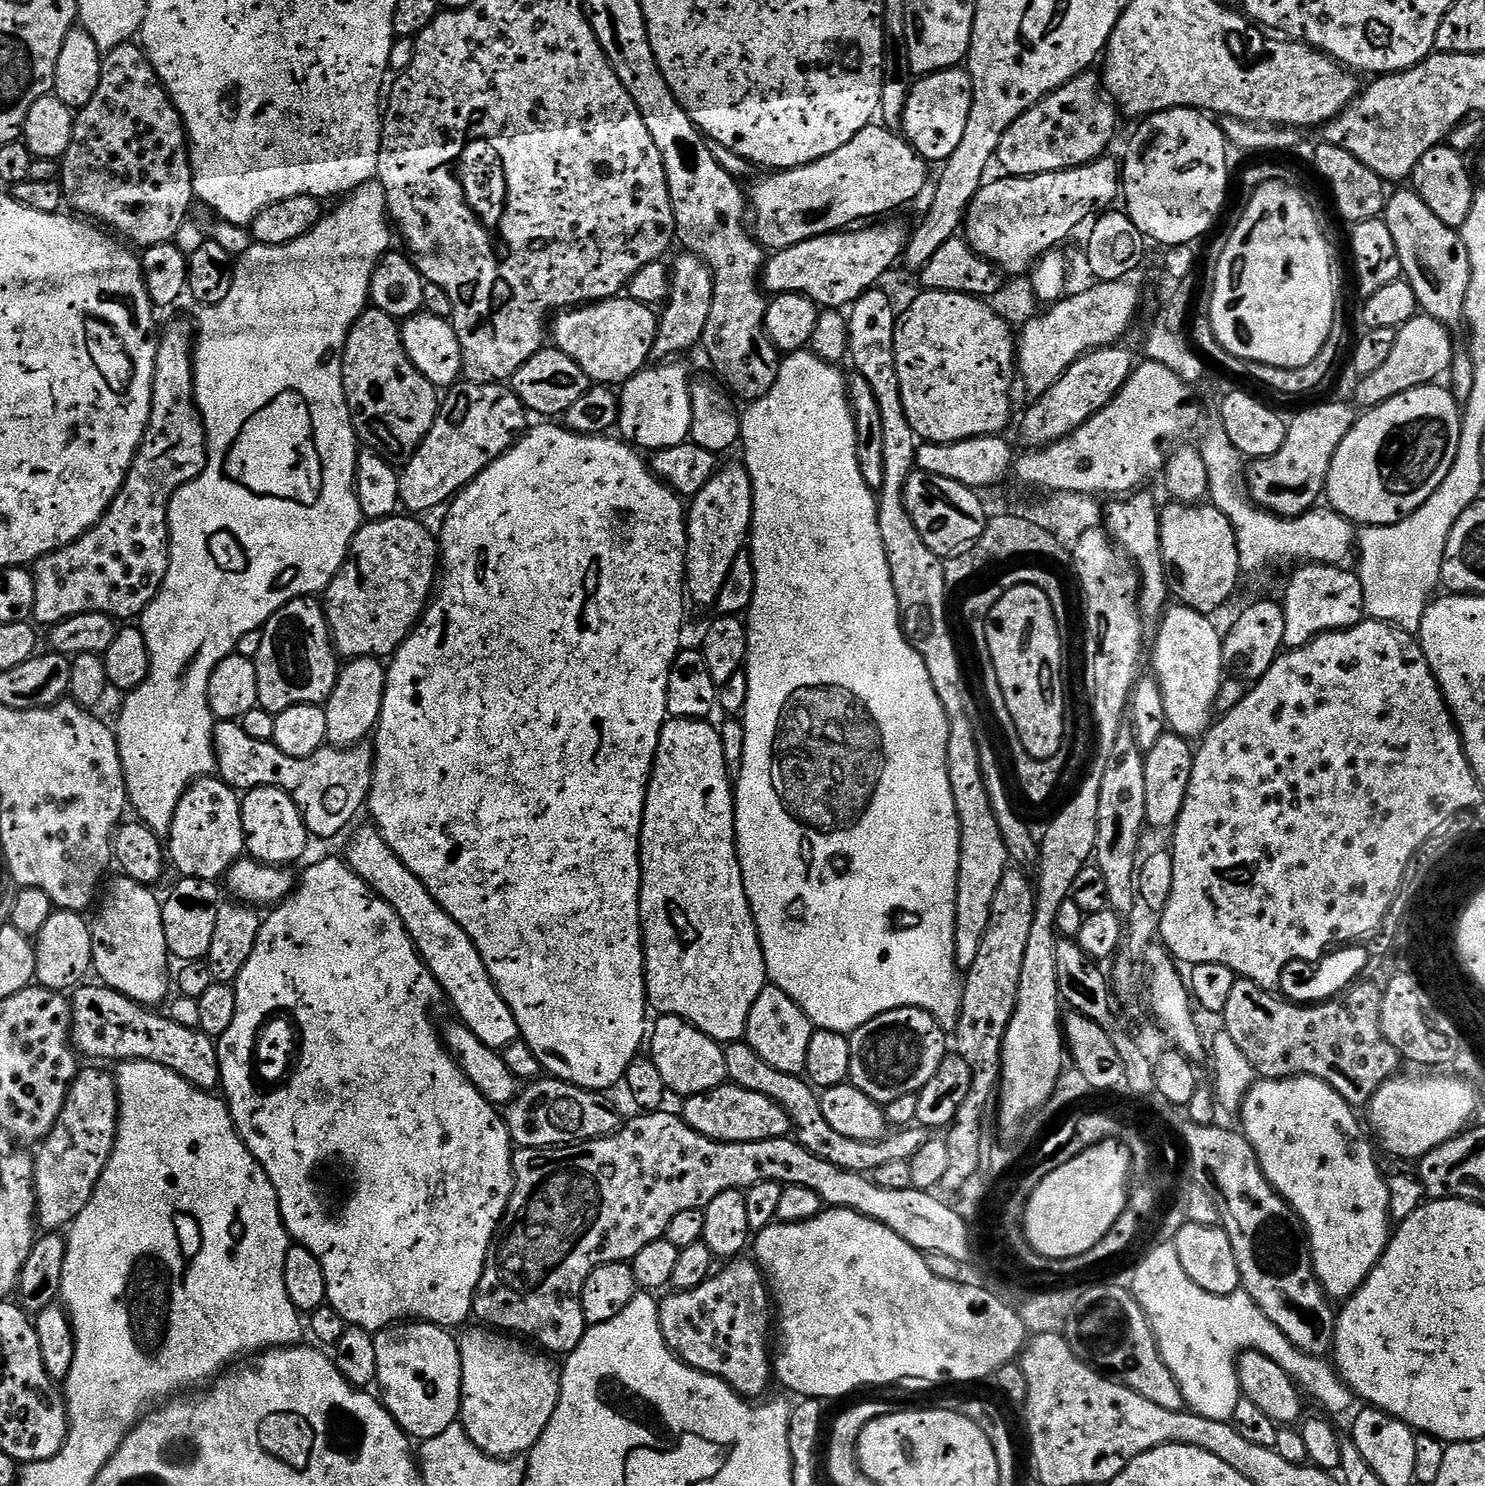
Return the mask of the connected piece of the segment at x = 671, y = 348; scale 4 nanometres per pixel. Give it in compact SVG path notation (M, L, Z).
M683 254L671 261L672 289L658 316L656 341L652 347L652 360L668 362L680 358L683 352L699 345L704 338L706 322L710 322L710 306L714 302L714 278L708 263L701 256Z

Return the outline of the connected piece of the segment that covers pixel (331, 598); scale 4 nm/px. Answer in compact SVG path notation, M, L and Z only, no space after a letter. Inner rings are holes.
M408 514L388 516L384 520L370 520L361 523L356 537L352 539L347 560L322 596L328 629L332 631L332 643L341 657L391 657L411 636L413 628L424 614L424 609L433 599L442 553L433 529L431 532L426 525L419 524L416 520L419 519Z

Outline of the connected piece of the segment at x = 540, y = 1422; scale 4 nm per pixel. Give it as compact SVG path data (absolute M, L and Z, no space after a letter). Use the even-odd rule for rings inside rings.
M491 1326L472 1327L465 1327L458 1336L462 1358L462 1386L460 1387L462 1403L458 1417L459 1423L463 1425L469 1438L491 1456L510 1457L513 1454L527 1453L546 1430L558 1406L561 1369L557 1365L555 1368L547 1360L549 1357L543 1351L535 1347L527 1348L524 1345L527 1343L523 1339L513 1338Z

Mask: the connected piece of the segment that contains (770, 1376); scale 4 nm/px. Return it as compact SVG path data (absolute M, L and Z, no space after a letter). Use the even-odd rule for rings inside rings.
M732 1258L727 1261L728 1264L724 1269L717 1271L715 1274L708 1277L706 1282L702 1282L700 1286L694 1289L686 1290L685 1292L677 1292L675 1290L669 1291L668 1297L665 1300L659 1301L660 1305L660 1329L666 1338L668 1347L680 1357L684 1363L690 1365L691 1368L697 1368L699 1372L705 1372L711 1376L716 1376L720 1380L725 1380L735 1392L739 1392L748 1398L760 1398L765 1395L764 1391L768 1388L768 1383L773 1383L774 1380L774 1360L770 1355L770 1348L768 1352L768 1304L770 1308L770 1288L766 1283L766 1276L758 1267L755 1259L749 1258Z

